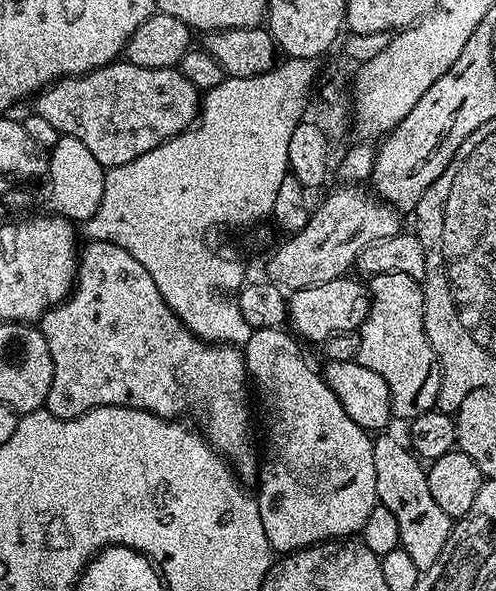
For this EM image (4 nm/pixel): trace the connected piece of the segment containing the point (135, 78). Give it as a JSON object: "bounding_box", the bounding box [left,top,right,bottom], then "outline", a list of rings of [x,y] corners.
{"bounding_box":[33,60,201,168],"outline":[[[116,60],[99,70],[91,71],[89,74],[60,78],[58,82],[51,83],[47,89],[40,90],[34,102],[33,113],[37,116],[45,116],[45,120],[49,120],[49,124],[53,124],[53,128],[57,128],[60,135],[68,134],[74,138],[79,138],[81,144],[85,144],[85,148],[89,148],[89,152],[93,152],[93,156],[97,156],[97,160],[104,168],[110,168],[129,164],[133,160],[137,160],[137,156],[145,156],[145,152],[153,152],[153,148],[157,148],[162,142],[168,142],[170,138],[175,138],[177,135],[184,134],[185,131],[190,130],[199,116],[201,92],[196,86],[189,84],[189,80],[185,80],[185,76],[177,68],[141,68],[137,64],[126,60]]]}

